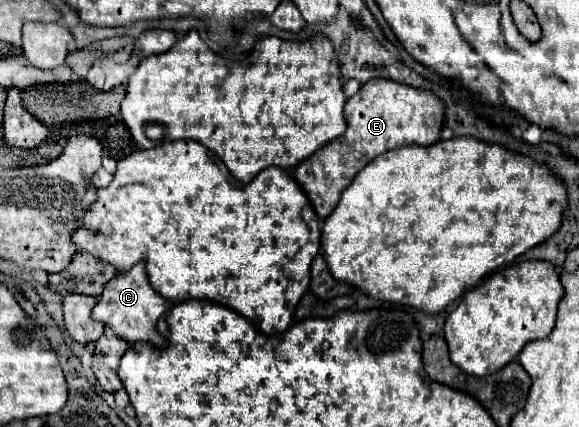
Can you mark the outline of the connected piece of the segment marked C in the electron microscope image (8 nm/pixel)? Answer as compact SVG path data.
M139 262L129 272L117 274L113 280L107 282L103 294L99 296L99 302L95 304L95 308L91 312L91 316L93 316L93 320L103 322L121 340L125 340L129 344L147 342L147 344L153 344L155 348L163 348L163 346L167 346L167 340L163 336L159 336L159 332L157 332L157 320L171 306L173 304L169 300L165 300L163 296L159 296L151 288L149 278L147 278L147 272L145 272L145 264Z

